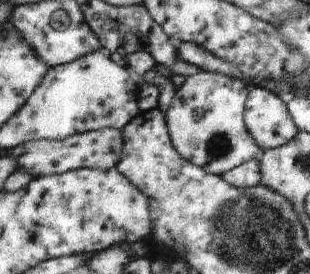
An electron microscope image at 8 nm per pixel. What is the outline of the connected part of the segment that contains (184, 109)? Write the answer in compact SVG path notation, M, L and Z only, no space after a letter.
M199 71L197 74L187 77L176 90L170 109L165 111L170 138L178 153L195 166L201 167L212 175L219 176L252 158L258 158L261 148L257 146L255 138L248 130L244 120L246 98L249 96L249 92L247 82L237 77L207 71Z

